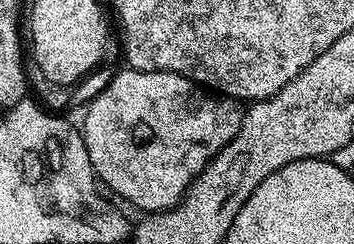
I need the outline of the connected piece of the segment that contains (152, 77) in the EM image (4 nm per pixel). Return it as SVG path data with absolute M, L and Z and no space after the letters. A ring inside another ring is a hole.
M123 70L112 76L106 88L91 101L86 120L80 123L82 140L86 143L94 174L105 186L107 183L120 198L139 207L142 213L166 211L182 200L194 178L222 152L232 137L236 137L244 107L229 97L207 93L198 83L176 72Z

